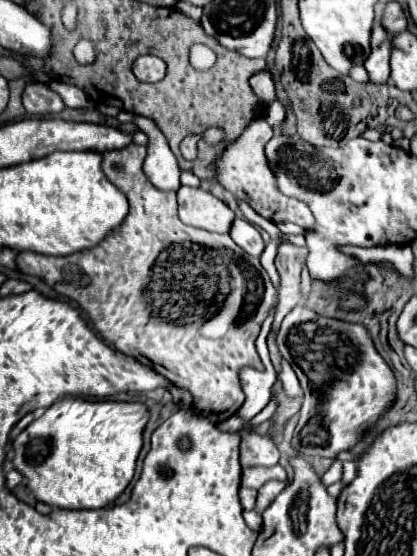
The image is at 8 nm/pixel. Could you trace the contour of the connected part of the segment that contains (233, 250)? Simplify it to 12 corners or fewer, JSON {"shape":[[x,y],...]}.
{"shape":[[138,144],[90,250],[18,268],[96,312],[218,424],[276,296],[228,234],[180,222]]}

